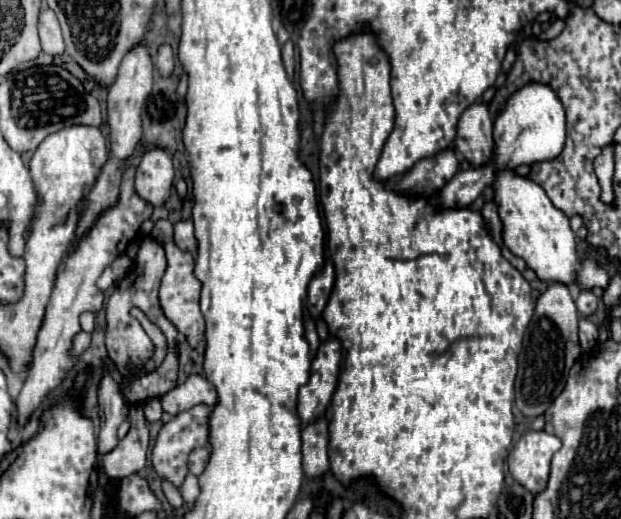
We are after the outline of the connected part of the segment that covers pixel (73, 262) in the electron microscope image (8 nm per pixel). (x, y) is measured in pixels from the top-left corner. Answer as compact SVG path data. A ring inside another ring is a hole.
M132 166L126 168L126 172L122 176L122 190L120 190L118 206L106 210L100 216L98 224L84 236L84 240L80 240L78 248L68 254L68 258L64 260L64 266L60 266L60 270L58 270L56 286L52 290L50 302L46 306L46 314L44 314L44 320L42 320L42 326L38 332L38 342L34 346L34 356L32 356L32 364L28 370L28 378L26 378L24 388L16 400L20 424L28 422L30 414L42 404L46 394L50 390L54 390L60 384L60 380L66 376L66 372L74 366L74 358L70 358L70 342L72 342L74 334L78 334L78 330L80 330L78 316L86 310L96 314L102 308L104 296L96 288L96 280L100 278L104 268L114 258L118 258L120 254L126 252L128 242L136 238L138 226L152 216L152 210L154 210L152 204L142 200L134 190L134 168Z

